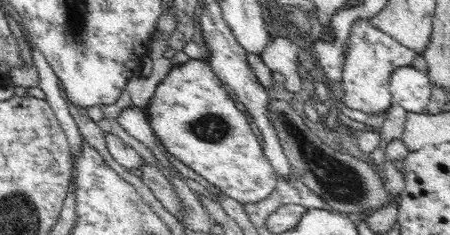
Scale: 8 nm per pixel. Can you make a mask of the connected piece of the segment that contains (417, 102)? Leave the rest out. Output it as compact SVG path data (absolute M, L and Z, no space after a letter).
M401 67L390 77L392 103L399 103L403 109L413 113L425 113L431 101L434 84L428 75L419 69Z

